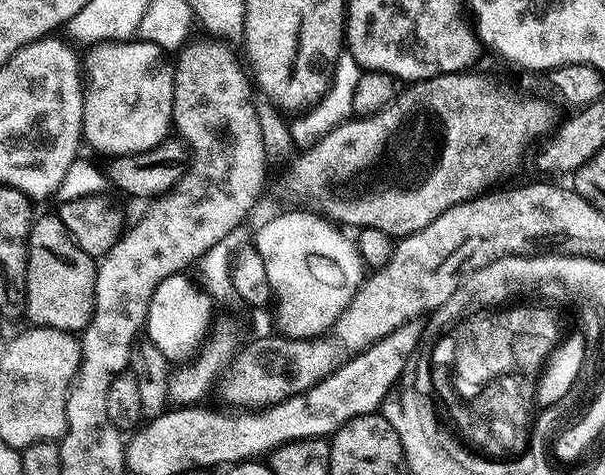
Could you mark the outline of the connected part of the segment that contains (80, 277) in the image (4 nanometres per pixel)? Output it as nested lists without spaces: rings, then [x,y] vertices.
[[[38,214],[33,220],[33,228],[29,234],[27,244],[29,256],[25,270],[25,290],[23,298],[26,299],[25,311],[29,314],[29,323],[34,327],[50,327],[70,333],[84,331],[86,325],[93,319],[95,309],[95,281],[97,280],[97,263],[94,256],[88,255],[69,235],[63,225],[60,214]]]

